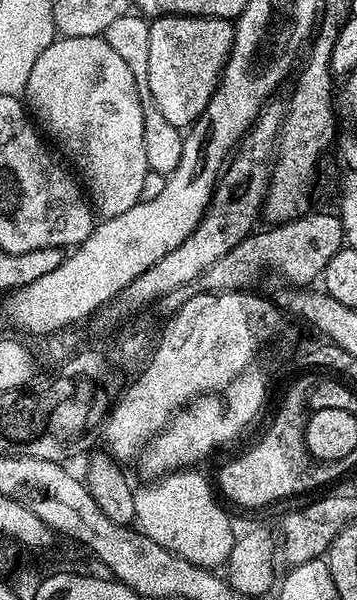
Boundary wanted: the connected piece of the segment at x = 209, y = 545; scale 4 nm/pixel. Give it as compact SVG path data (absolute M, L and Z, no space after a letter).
M192 468L175 470L173 474L165 474L163 478L153 481L151 484L144 484L141 490L137 489L134 500L134 512L136 513L134 522L141 534L154 540L154 544L162 544L162 548L166 548L171 554L177 554L190 560L190 564L195 566L220 568L227 563L237 535L232 534L232 522L228 519L227 512L220 507L221 499L214 489L213 483L211 486L202 475L195 474L196 472Z

